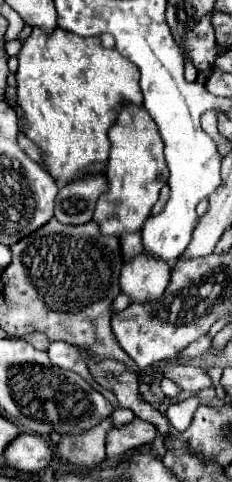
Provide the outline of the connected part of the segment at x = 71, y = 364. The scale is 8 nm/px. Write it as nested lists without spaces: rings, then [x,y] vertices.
[[[54,341],[50,343],[50,349],[48,349],[48,357],[54,365],[58,365],[60,369],[68,369],[68,371],[74,371],[74,373],[80,373],[80,377],[84,377],[86,381],[92,379],[90,371],[88,371],[88,365],[86,361],[82,359],[78,347],[72,347],[70,343],[64,343],[64,341]]]

